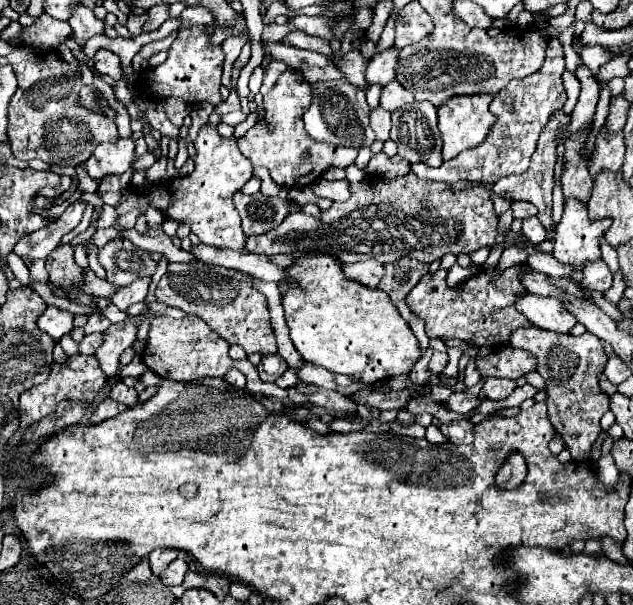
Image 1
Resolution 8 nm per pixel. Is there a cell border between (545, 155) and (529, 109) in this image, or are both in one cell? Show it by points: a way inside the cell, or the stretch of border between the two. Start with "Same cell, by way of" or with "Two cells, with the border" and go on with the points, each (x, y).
Two cells, with the border (498, 183), (499, 179), (527, 172), (531, 164), (531, 157), (535, 154), (539, 137), (544, 132), (549, 119), (555, 114), (555, 111), (562, 110)

